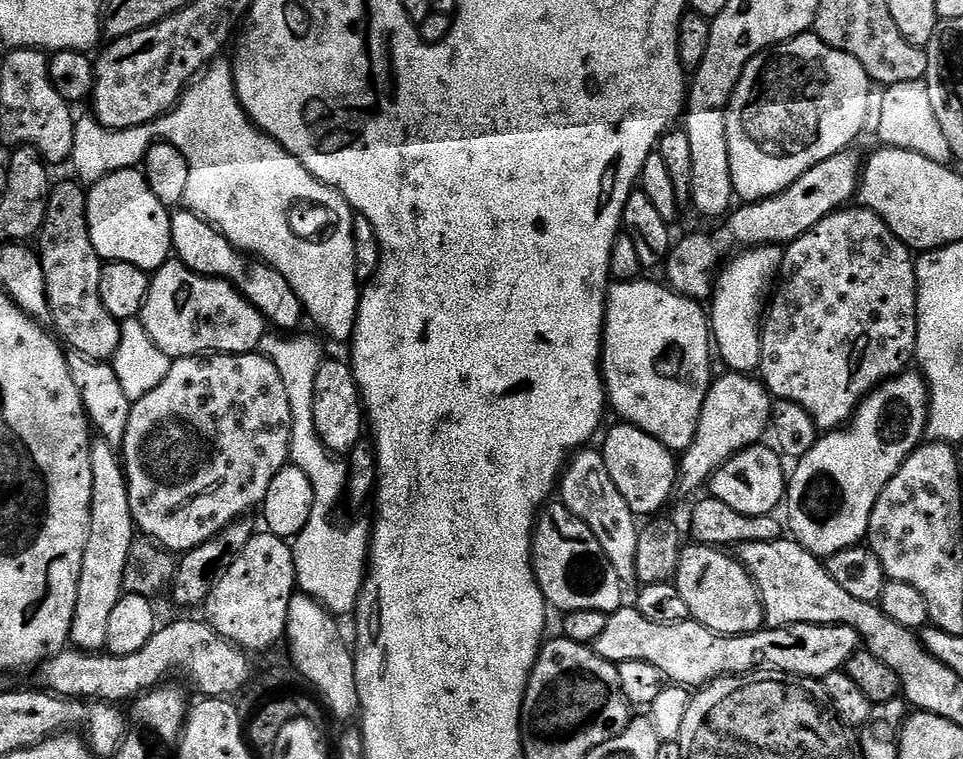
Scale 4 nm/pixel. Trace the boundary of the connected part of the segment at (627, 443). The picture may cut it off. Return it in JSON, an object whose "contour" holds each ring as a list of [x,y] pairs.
{"contour":[[[616,422],[616,425],[605,431],[602,455],[606,462],[606,470],[610,470],[610,478],[614,486],[618,486],[618,494],[626,498],[626,506],[630,506],[633,516],[652,518],[664,508],[664,503],[678,488],[678,460],[673,449],[667,448],[658,438],[646,434],[633,424]]]}

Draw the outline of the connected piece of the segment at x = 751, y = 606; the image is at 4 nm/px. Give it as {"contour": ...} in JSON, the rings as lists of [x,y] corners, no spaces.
{"contour":[[[695,542],[689,545],[689,548],[688,545],[681,547],[674,577],[678,594],[682,594],[686,602],[689,617],[720,636],[747,636],[750,632],[761,631],[766,621],[760,591],[739,559],[735,555],[727,556],[724,553],[727,551],[716,546]]]}

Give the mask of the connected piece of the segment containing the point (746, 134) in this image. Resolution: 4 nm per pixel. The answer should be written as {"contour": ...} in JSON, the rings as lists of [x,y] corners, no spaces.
{"contour":[[[814,34],[795,36],[785,44],[775,44],[765,52],[759,52],[746,70],[742,70],[742,78],[734,90],[732,101],[728,103],[726,142],[733,193],[744,202],[777,196],[798,182],[806,170],[818,166],[818,162],[826,162],[826,158],[844,148],[853,147],[863,133],[866,98],[872,87],[873,83],[866,70],[862,70],[862,62],[858,62],[858,58],[850,58],[850,54],[826,46],[826,42]]]}

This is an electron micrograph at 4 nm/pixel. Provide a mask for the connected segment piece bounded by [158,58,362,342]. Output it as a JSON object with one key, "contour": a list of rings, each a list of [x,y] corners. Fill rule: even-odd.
{"contour":[[[224,58],[217,59],[208,65],[206,71],[199,78],[189,84],[187,90],[181,96],[180,101],[176,103],[175,108],[166,116],[160,117],[158,121],[160,127],[161,141],[173,144],[185,158],[188,159],[188,177],[186,178],[186,190],[184,191],[183,207],[188,207],[196,216],[201,216],[201,221],[207,222],[216,231],[221,232],[223,236],[231,242],[233,248],[241,254],[247,254],[249,257],[255,258],[257,261],[269,264],[274,270],[278,270],[278,274],[282,274],[282,278],[286,278],[286,282],[290,282],[290,286],[294,290],[294,294],[298,294],[303,311],[312,315],[312,320],[329,336],[332,340],[351,341],[352,332],[356,328],[356,315],[358,314],[358,306],[362,295],[361,281],[356,279],[354,274],[354,234],[352,233],[352,217],[354,215],[348,203],[344,201],[344,197],[336,192],[333,188],[328,188],[321,180],[314,178],[314,174],[310,174],[310,170],[306,170],[306,166],[302,166],[302,162],[298,162],[298,158],[294,158],[273,136],[268,136],[261,132],[247,114],[244,113],[244,107],[240,104],[240,100],[236,96],[236,83],[232,77],[232,64],[224,61]],[[303,208],[317,208],[322,215],[328,216],[328,220],[316,220],[306,226],[296,226],[292,221],[292,215],[300,212]]]}

